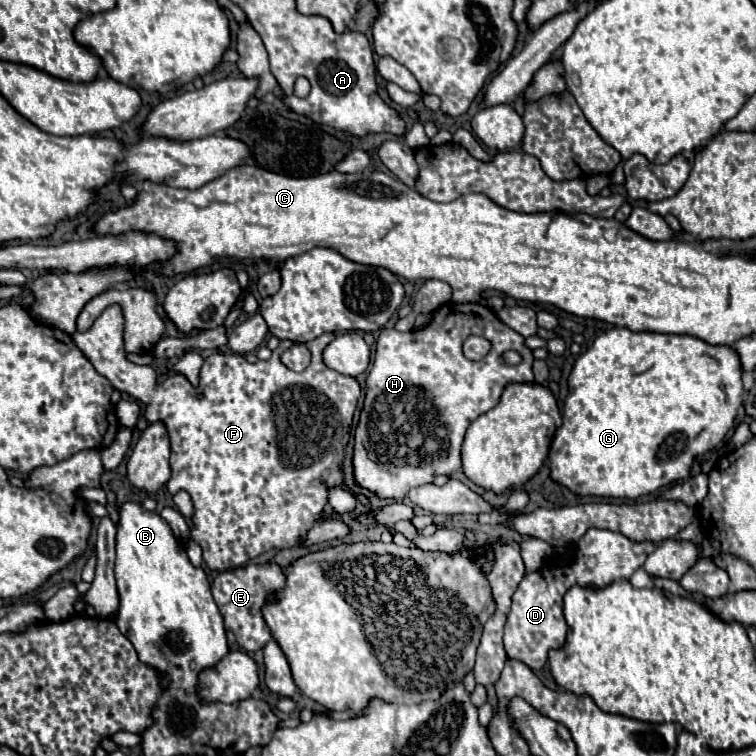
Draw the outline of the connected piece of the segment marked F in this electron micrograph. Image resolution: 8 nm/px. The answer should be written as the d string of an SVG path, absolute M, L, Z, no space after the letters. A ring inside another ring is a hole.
M119 306L107 308L85 334L75 332L73 340L87 356L93 368L105 376L111 386L143 404L147 424L163 422L171 442L171 478L169 492L185 490L193 500L191 540L203 550L203 560L211 570L233 570L273 548L293 548L299 538L321 520L327 502L329 484L341 484L343 448L349 442L349 430L357 400L359 382L329 370L321 358L335 334L323 334L307 344L313 358L307 370L293 372L281 364L279 356L291 342L283 340L265 362L247 362L239 354L211 354L201 368L199 386L191 386L181 374L169 376L161 384L151 382L151 366L137 366L125 358L123 350L123 314Z

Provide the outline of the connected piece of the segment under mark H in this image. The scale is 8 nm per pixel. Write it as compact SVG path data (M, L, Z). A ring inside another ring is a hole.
M447 302L447 304L443 304L443 306L433 314L429 326L425 326L425 328L421 328L421 330L415 330L415 332L405 332L405 334L403 334L403 332L397 332L395 328L383 328L381 334L379 334L379 338L377 338L375 362L373 362L373 368L371 368L371 372L369 372L369 376L367 376L367 382L365 382L365 386L367 386L367 390L365 390L365 406L363 406L363 410L361 410L361 418L359 418L359 424L357 424L357 428L355 428L353 478L355 478L357 486L361 486L363 490L369 490L371 494L375 494L375 496L381 498L381 500L399 500L399 498L405 498L405 496L407 496L409 488L419 486L419 484L429 484L429 482L433 482L433 478L435 478L437 474L447 474L447 476L451 476L453 472L461 470L461 444L463 444L465 430L469 428L469 424L471 424L473 420L477 420L481 414L485 414L487 410L491 410L491 408L499 402L499 396L501 396L501 392L503 392L503 388L505 388L507 384L511 384L511 382L533 382L531 364L533 364L533 354L531 354L531 350L523 344L523 336L517 334L517 332L513 332L509 326L505 326L505 324L497 318L497 314L493 314L491 308L481 306L481 304L453 304L453 302ZM471 334L483 336L483 338L487 338L487 340L491 342L489 354L487 354L483 360L479 360L479 362L467 360L467 358L463 356L463 350L461 350L463 340L465 340L467 336L471 336ZM507 350L519 352L521 358L523 358L521 364L517 364L517 366L507 366L507 364L503 364L501 354L507 352Z

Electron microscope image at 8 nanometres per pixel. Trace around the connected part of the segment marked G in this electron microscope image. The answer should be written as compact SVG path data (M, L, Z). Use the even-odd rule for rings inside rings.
M611 328L603 332L593 346L581 354L571 370L568 378L569 392L563 406L563 426L557 428L551 446L549 446L549 470L551 480L569 488L573 494L579 496L603 496L603 498L627 498L635 500L647 494L657 492L659 488L675 482L685 480L691 474L691 466L697 456L707 454L713 450L729 432L735 422L737 408L743 402L743 384L741 384L741 366L739 356L729 346L711 346L695 336L679 336L679 334L657 334L657 332L631 332L627 328Z

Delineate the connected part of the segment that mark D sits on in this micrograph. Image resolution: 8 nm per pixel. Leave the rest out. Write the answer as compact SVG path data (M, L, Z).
M589 528L573 548L573 560L553 560L551 564L527 572L513 594L513 604L505 624L505 652L509 658L521 660L531 670L541 670L547 654L553 648L563 648L567 636L567 622L563 616L563 596L569 588L581 586L601 590L619 580L629 580L631 574L643 566L645 558L657 548L655 542L635 542L619 532Z

